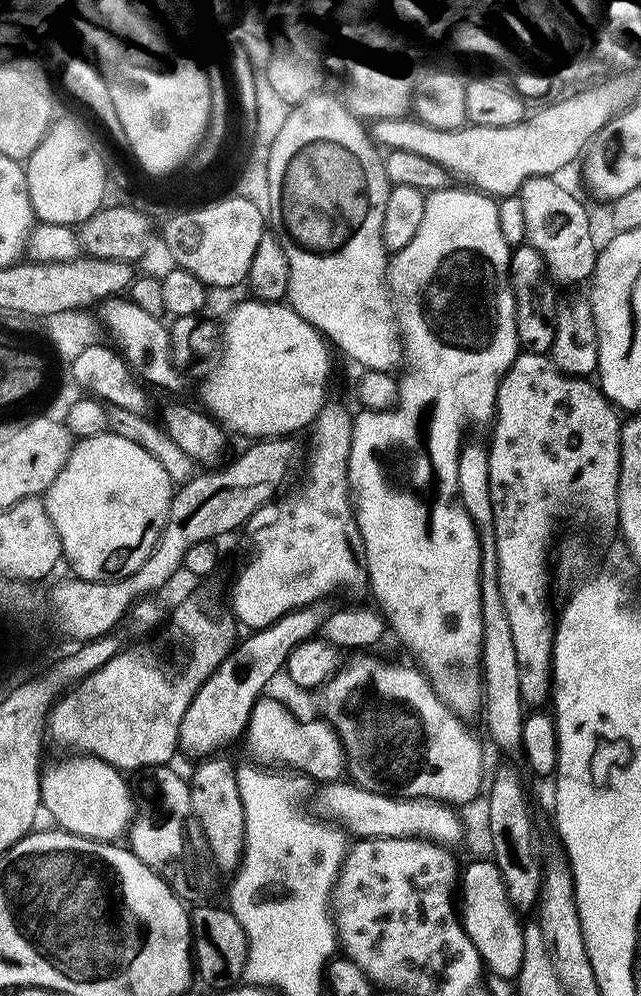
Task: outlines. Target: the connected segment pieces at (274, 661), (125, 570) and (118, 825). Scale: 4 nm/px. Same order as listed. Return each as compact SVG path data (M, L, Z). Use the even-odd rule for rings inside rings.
M316 601L306 607L296 608L292 612L287 612L278 622L270 627L255 629L248 634L248 638L242 641L238 648L229 651L224 660L212 672L210 678L196 691L190 706L187 707L186 714L183 715L182 726L179 727L179 749L190 754L200 754L208 756L232 740L245 733L248 727L248 720L252 716L253 706L265 693L264 688L270 680L285 667L286 659L292 650L300 642L313 639L324 627L334 611L333 605L329 601Z
M109 430L98 434L97 436L85 436L73 447L72 457L64 469L60 471L58 478L49 486L46 493L46 503L48 505L48 513L54 522L54 526L60 535L60 546L62 549L63 559L68 560L68 564L73 568L75 575L81 580L121 580L124 576L134 574L134 570L138 570L138 566L142 566L148 558L150 558L156 544L160 541L160 536L164 533L164 528L168 524L168 516L172 513L172 497L174 495L174 481L168 476L166 469L159 464L156 457L151 456L146 450L129 439L120 437L115 432Z
M79 755L73 756L74 758L66 758L64 760L60 760L54 763L52 766L48 767L48 765L43 769L40 778L40 800L41 800L41 807L59 823L57 824L63 831L76 833L79 836L89 837L92 840L103 840L105 842L112 842L116 839L120 838L120 834L124 831L127 831L131 820L133 819L135 810L134 810L134 802L130 798L130 792L128 790L128 786L123 778L125 776L119 769L113 767L112 764L108 764L105 760L98 759L94 756L86 756L86 755Z

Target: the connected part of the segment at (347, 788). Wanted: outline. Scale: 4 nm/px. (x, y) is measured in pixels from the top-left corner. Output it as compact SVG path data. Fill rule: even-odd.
M330 782L323 788L324 806L331 821L337 822L349 835L359 839L376 839L378 837L410 837L419 836L421 839L430 839L445 846L451 845L458 832L458 814L451 806L441 800L430 799L428 796L419 796L410 799L408 797L392 797L382 792L368 791L354 782Z

